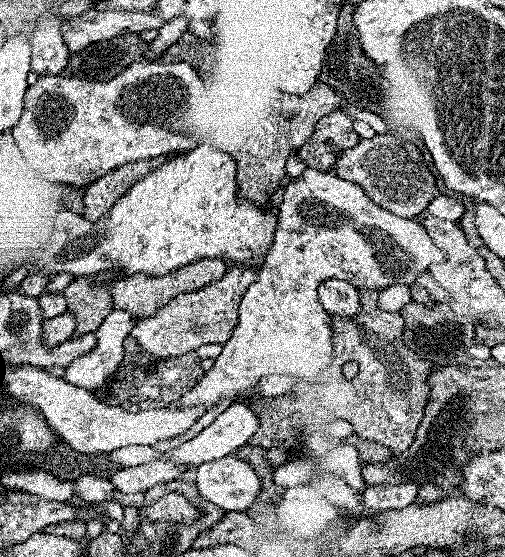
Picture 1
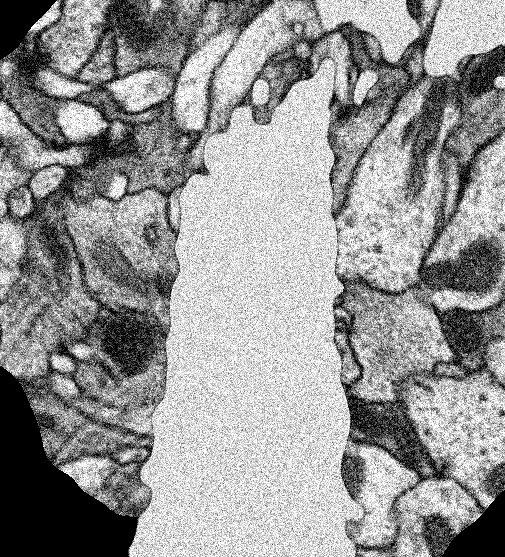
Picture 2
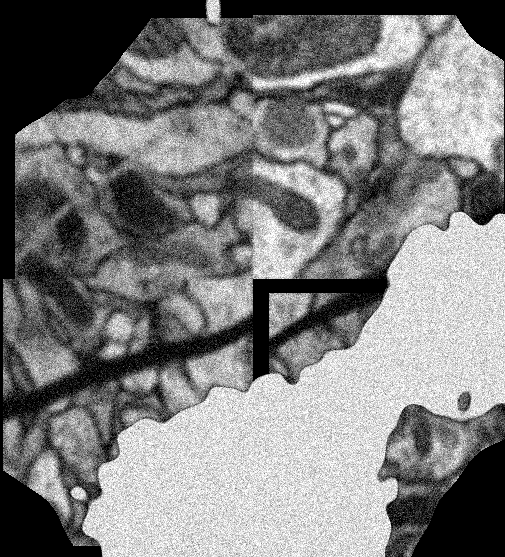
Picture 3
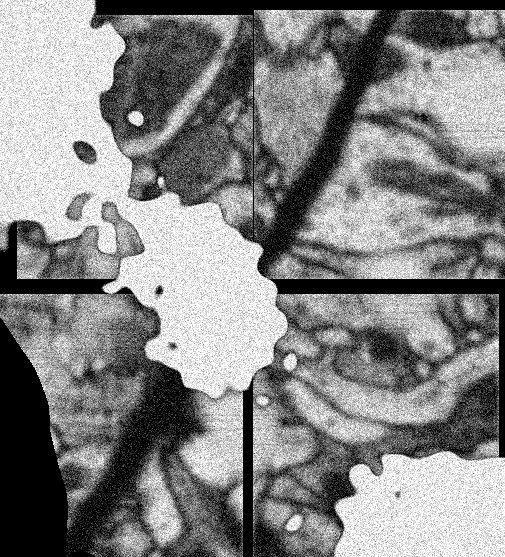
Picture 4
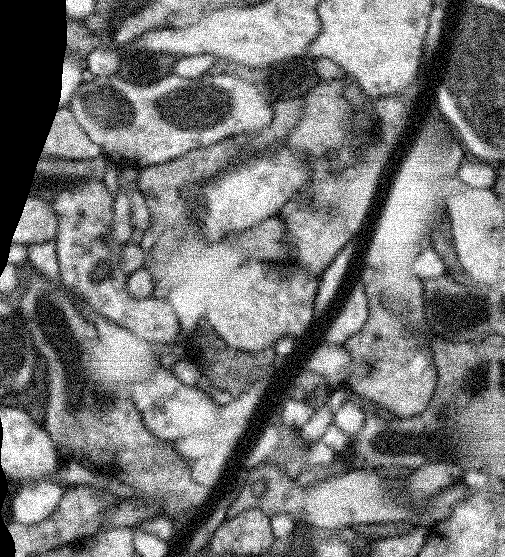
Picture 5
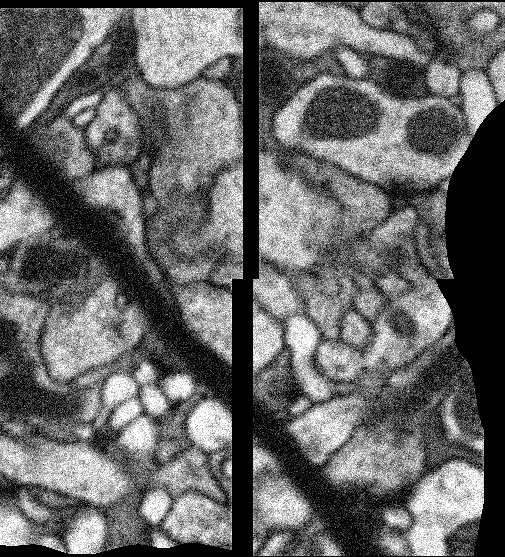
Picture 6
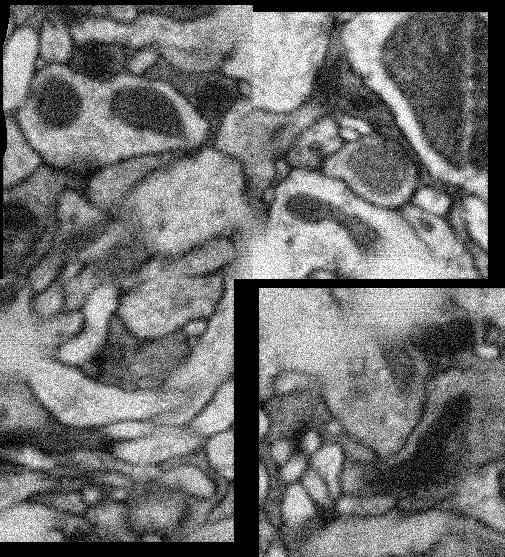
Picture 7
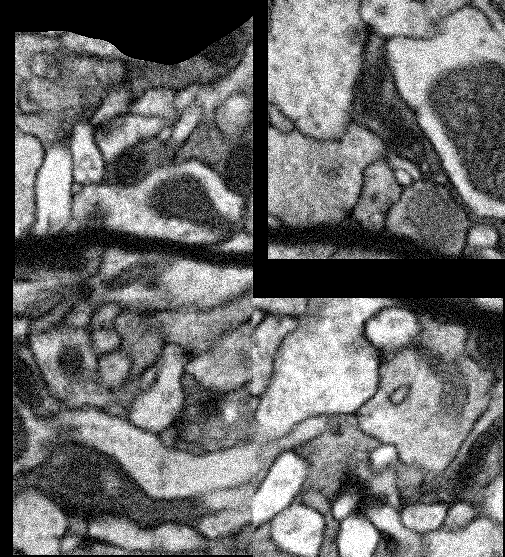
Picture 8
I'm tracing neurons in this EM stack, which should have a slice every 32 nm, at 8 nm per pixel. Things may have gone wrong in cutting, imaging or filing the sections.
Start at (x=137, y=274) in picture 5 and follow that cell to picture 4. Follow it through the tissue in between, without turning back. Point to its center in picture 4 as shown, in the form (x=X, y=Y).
(x=476, y=311)

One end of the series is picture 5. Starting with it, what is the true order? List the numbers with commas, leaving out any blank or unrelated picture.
5, 3, 6, 7, 1, 8, 2, 4

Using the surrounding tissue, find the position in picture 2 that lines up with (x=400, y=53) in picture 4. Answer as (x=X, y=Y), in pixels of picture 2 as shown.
(x=496, y=255)

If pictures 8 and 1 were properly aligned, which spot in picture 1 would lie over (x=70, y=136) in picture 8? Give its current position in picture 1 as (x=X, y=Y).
(x=34, y=23)

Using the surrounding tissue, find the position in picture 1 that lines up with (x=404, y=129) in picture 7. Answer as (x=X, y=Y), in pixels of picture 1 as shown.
(x=423, y=133)

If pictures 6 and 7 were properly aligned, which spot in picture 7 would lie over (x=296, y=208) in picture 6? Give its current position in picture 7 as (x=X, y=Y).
(x=178, y=192)

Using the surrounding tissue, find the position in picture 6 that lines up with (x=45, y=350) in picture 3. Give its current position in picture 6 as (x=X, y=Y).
(x=59, y=461)

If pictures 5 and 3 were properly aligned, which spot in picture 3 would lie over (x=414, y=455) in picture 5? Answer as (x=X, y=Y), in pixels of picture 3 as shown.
(x=57, y=302)

